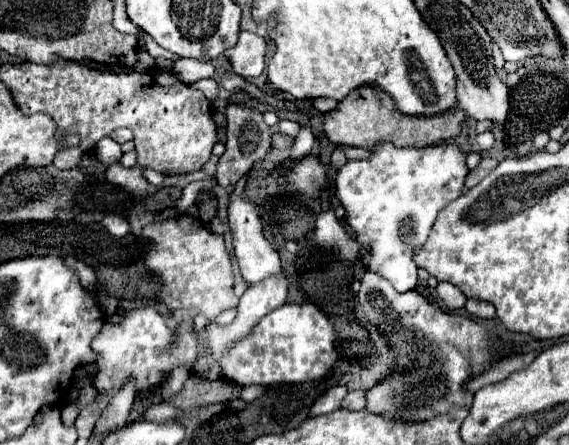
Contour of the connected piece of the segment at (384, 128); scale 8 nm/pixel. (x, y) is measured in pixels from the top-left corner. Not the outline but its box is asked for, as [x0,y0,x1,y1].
[324,86,466,150]

